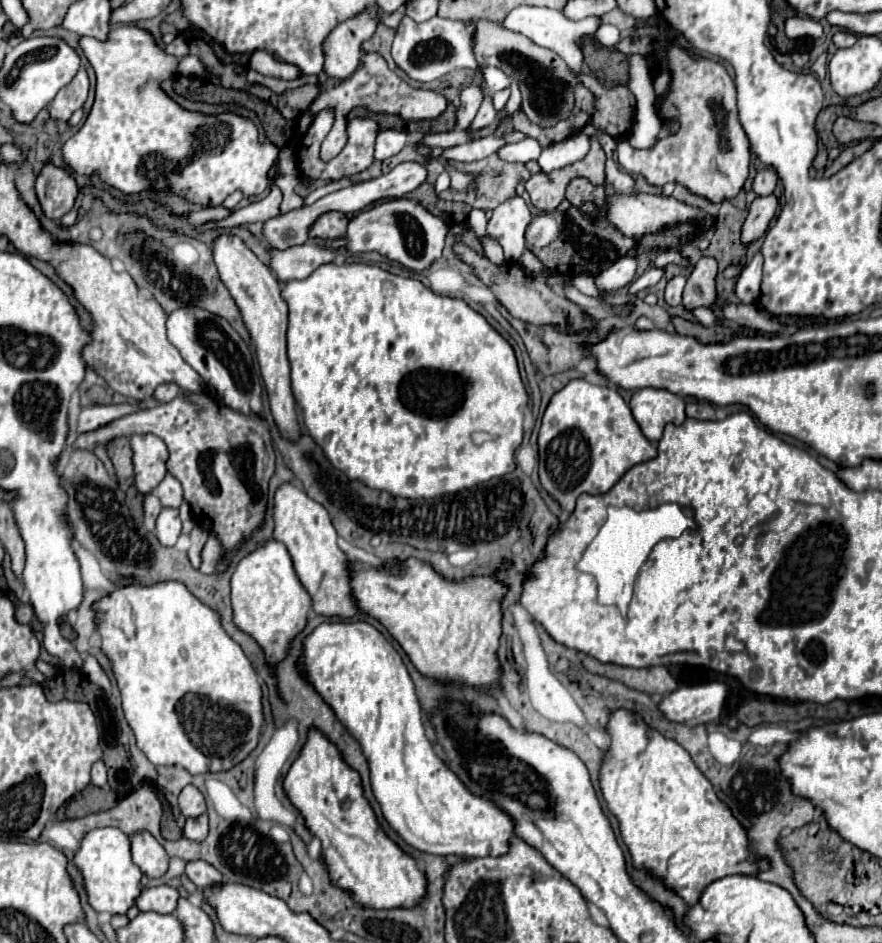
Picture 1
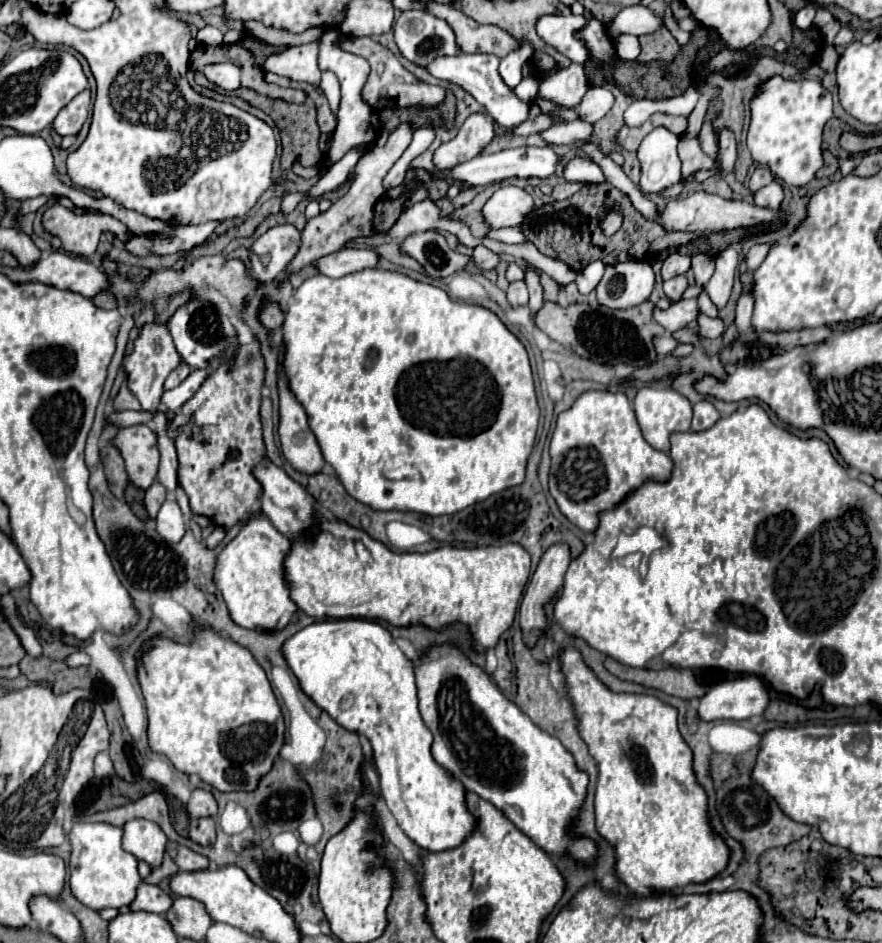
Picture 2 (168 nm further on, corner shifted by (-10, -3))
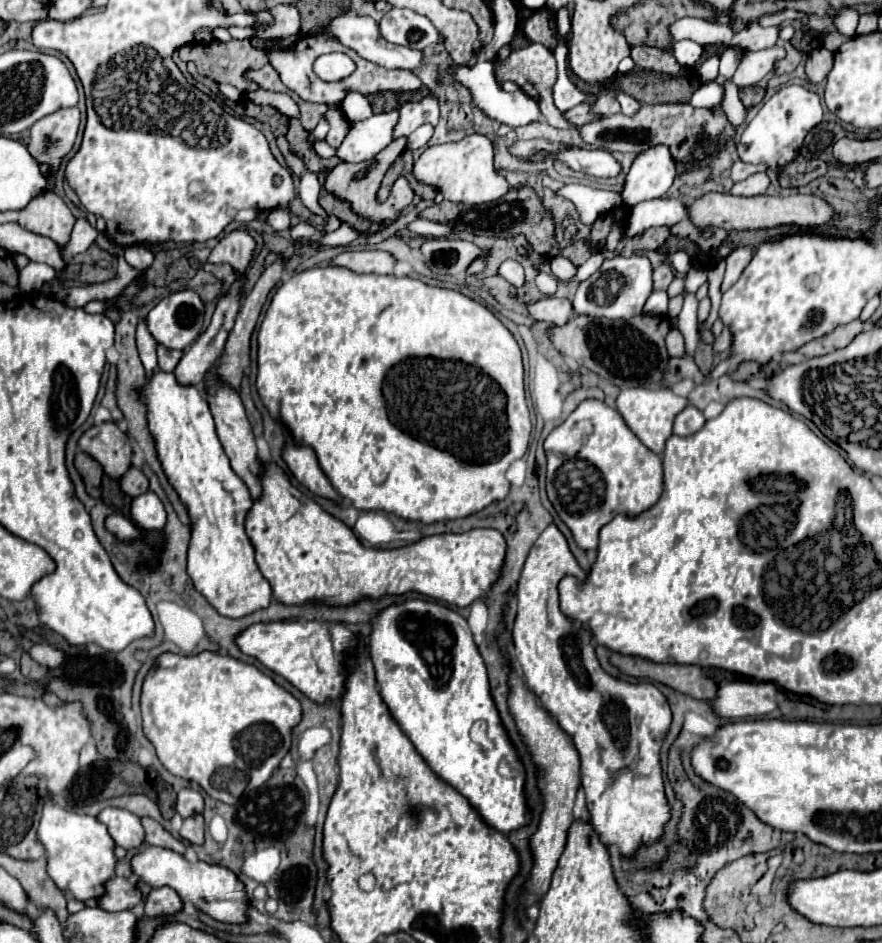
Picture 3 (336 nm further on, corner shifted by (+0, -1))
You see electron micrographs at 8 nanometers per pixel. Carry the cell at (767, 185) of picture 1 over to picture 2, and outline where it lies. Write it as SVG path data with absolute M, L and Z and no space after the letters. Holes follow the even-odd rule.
M758 168L758 170L752 174L752 178L750 178L750 190L752 190L752 192L758 192L760 188L764 188L764 186L768 186L768 184L772 184L772 182L774 182L772 172L770 172L768 168Z

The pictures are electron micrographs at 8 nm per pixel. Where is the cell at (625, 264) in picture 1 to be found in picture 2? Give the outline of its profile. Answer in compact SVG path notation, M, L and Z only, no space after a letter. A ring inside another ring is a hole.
M622 262L608 266L598 288L596 298L608 308L632 308L648 300L654 288L654 272L648 262Z

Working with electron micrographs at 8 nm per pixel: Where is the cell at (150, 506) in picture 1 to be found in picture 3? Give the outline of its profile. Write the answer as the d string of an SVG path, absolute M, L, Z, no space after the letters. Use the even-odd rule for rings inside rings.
M130 468L122 478L120 478L120 488L128 494L128 496L140 496L142 492L148 490L148 480L142 474L142 470L138 468Z

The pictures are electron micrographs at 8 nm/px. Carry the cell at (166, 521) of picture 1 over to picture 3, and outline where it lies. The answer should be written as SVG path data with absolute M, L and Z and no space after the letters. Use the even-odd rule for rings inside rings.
M144 492L132 498L130 516L146 530L162 530L166 524L166 512L160 498L154 492Z

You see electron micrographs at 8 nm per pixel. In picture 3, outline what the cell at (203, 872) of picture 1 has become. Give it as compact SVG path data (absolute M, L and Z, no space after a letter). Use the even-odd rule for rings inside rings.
M144 816L144 818L142 818L142 826L144 826L144 842L146 842L146 844L170 848L170 850L174 850L174 852L178 852L178 854L184 854L186 846L184 846L180 840L176 840L168 830L164 830L164 828L160 826L160 822L156 822L154 818Z

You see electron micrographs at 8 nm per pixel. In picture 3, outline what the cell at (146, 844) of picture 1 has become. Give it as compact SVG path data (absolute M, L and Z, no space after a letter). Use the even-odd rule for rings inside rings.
M104 808L98 816L98 822L106 824L112 840L122 848L138 848L144 842L144 832L140 818L124 808Z

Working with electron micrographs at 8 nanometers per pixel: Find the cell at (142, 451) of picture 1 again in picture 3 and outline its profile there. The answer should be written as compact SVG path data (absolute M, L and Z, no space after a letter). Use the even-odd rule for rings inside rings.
M104 422L98 426L88 428L80 440L78 446L82 452L92 456L104 470L106 476L118 480L126 468L130 468L132 458L132 446L124 432L114 422Z

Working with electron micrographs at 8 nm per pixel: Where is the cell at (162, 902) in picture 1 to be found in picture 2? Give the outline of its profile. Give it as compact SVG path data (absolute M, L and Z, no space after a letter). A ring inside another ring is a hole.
M142 882L138 886L138 896L130 904L132 910L144 910L144 912L156 912L156 914L166 914L172 906L172 896L162 892L160 886L152 886Z

